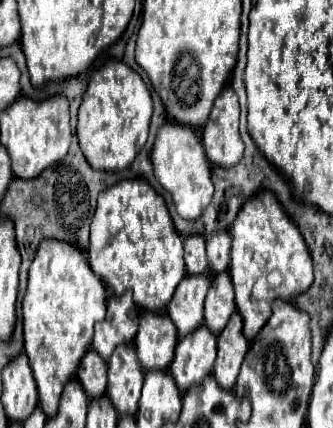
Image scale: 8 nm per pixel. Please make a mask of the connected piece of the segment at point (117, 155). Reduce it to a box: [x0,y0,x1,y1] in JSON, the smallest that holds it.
[78,59,152,171]

